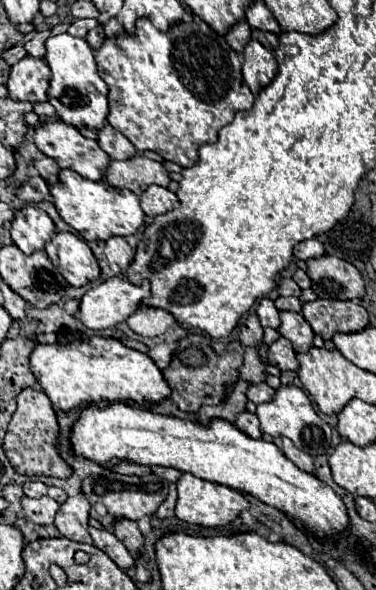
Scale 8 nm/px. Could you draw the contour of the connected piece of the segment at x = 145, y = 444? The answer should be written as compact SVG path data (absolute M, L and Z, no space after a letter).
M111 403L105 409L83 409L81 419L73 425L71 443L77 455L83 455L99 465L105 465L113 457L131 459L151 467L175 467L183 473L245 491L263 503L289 513L295 521L307 525L307 531L319 537L327 537L349 527L347 509L331 487L293 465L293 461L289 461L275 443L251 439L233 423L223 419L213 419L209 427L205 427L177 417L155 415L127 403Z

